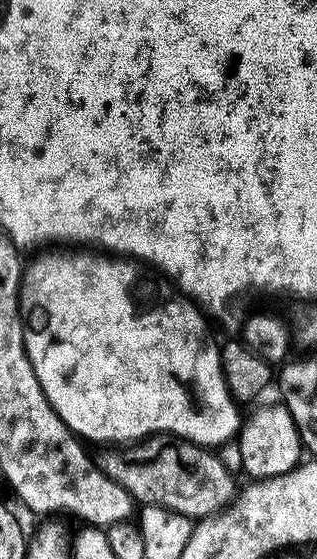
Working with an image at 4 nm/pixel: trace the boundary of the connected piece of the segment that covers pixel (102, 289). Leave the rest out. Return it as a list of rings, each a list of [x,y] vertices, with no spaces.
[[[73,251],[70,255],[59,256],[58,259],[52,259],[49,255],[41,255],[30,267],[28,264],[24,268],[21,276],[21,313],[26,330],[25,352],[35,369],[35,377],[39,377],[39,385],[47,401],[74,435],[85,441],[91,439],[95,443],[101,443],[97,445],[140,441],[158,433],[180,435],[182,439],[189,439],[193,443],[199,443],[202,447],[210,449],[228,442],[240,432],[243,415],[242,412],[237,412],[238,404],[230,395],[225,384],[225,378],[221,372],[221,353],[218,344],[215,345],[209,340],[209,331],[205,328],[206,316],[202,308],[188,297],[165,299],[162,303],[155,304],[154,307],[145,307],[149,303],[149,295],[167,294],[170,284],[165,281],[156,283],[155,280],[148,279],[141,272],[142,264],[132,258],[114,257],[109,253],[103,254],[107,255],[92,255],[89,251]]]

